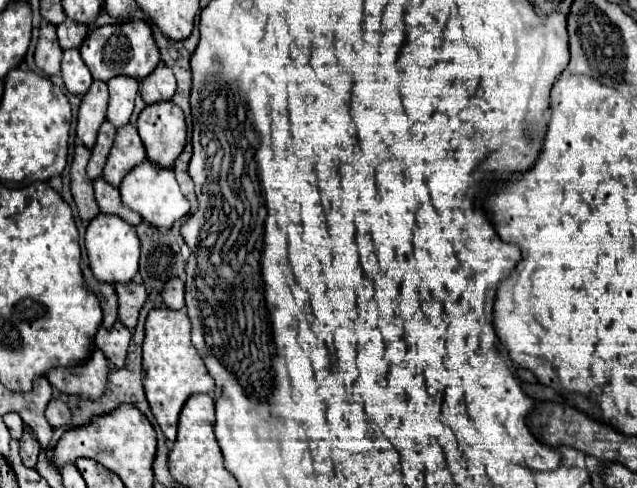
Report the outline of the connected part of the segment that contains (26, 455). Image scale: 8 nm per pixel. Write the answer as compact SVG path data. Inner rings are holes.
M24 433L22 439L20 439L20 457L22 457L22 463L26 467L36 467L36 459L38 459L38 453L42 451L40 443L34 439L32 433Z

